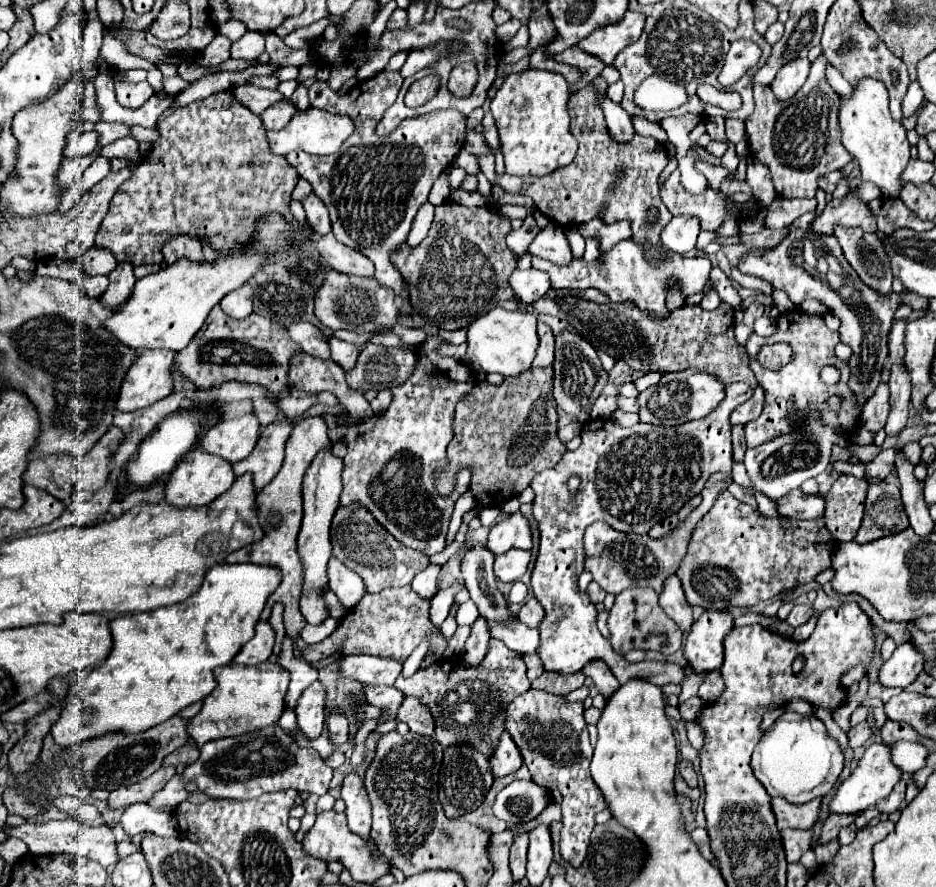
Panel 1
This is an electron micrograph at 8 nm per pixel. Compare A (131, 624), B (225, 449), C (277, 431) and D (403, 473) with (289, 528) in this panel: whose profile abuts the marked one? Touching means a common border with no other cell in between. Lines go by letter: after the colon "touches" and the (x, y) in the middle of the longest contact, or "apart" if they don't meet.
A: touches (262, 564)
B: apart
C: touches (283, 459)
D: touches (327, 435)

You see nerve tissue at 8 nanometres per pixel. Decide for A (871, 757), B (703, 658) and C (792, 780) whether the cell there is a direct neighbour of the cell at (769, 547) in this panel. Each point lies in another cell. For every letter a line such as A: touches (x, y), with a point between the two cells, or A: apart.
A: apart
B: touches (714, 609)
C: apart

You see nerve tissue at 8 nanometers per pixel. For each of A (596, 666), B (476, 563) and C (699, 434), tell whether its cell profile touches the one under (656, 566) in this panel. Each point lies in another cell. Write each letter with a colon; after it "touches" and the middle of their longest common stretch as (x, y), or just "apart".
A: apart
B: apart
C: touches (612, 527)

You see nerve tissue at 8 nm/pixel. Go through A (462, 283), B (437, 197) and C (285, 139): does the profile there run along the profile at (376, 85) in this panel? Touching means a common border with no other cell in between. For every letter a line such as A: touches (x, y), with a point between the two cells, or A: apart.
A: touches (395, 266)
B: touches (434, 182)
C: touches (344, 140)

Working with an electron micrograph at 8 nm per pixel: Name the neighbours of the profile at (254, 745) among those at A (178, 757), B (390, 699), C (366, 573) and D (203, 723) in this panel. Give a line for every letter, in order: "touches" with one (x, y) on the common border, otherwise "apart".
A: touches (197, 759)
B: apart
C: apart
D: touches (237, 736)

